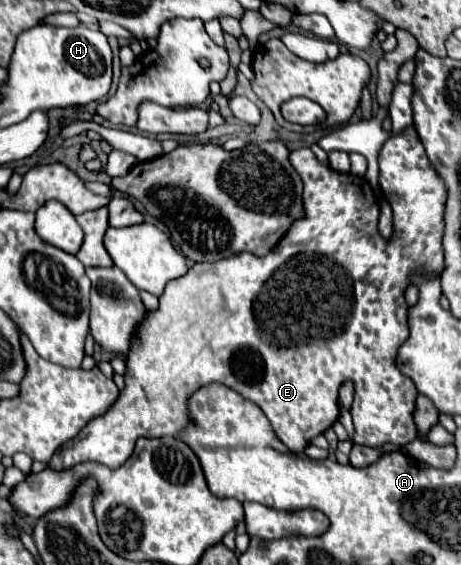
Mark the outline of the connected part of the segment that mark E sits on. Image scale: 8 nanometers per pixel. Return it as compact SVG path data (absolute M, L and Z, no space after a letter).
M415 128L411 130L403 130L401 134L389 138L383 148L379 150L379 184L383 186L385 198L393 208L393 218L395 218L395 236L391 240L385 240L379 236L378 220L380 215L380 206L377 202L377 197L374 194L370 184L360 177L352 177L351 174L344 174L331 170L329 166L321 164L315 154L309 148L299 148L291 152L291 164L299 170L299 176L303 178L303 204L305 204L305 216L301 220L295 222L295 226L291 226L287 230L287 234L281 238L281 242L265 256L253 256L251 252L241 252L233 258L225 258L221 262L197 262L193 264L185 276L171 280L163 294L159 296L159 306L157 310L147 310L145 318L141 318L141 326L137 326L137 332L133 334L131 340L131 348L127 352L127 372L125 372L125 388L119 392L117 400L107 408L105 414L95 416L91 422L87 422L87 426L81 430L81 434L69 442L65 442L63 446L59 446L55 450L55 454L51 456L51 460L47 462L49 470L69 470L81 462L97 462L109 468L119 468L131 454L133 454L133 446L137 442L137 438L141 436L149 436L149 438L157 438L157 436L177 436L179 430L187 424L187 398L205 384L211 382L223 382L225 386L237 390L239 394L243 394L243 398L249 398L251 402L255 402L265 416L269 418L275 434L279 436L279 440L295 454L303 454L303 450L307 448L307 444L311 444L311 440L319 434L323 434L327 428L331 428L337 420L339 420L339 388L343 382L351 380L355 384L355 400L353 400L350 408L351 416L353 416L353 424L355 424L355 444L365 444L365 446L373 446L373 448L381 448L383 444L395 444L395 446L405 446L407 442L415 440L417 428L413 424L413 408L415 408L415 398L417 398L417 390L413 386L411 378L401 376L401 372L395 366L395 356L399 346L405 342L405 338L409 336L409 328L407 328L407 302L403 298L405 288L411 284L409 274L415 268L427 268L431 272L441 272L443 270L443 248L441 248L441 234L443 234L443 206L445 206L445 184L443 180L437 176L437 172L433 170L425 148L415 132Z

